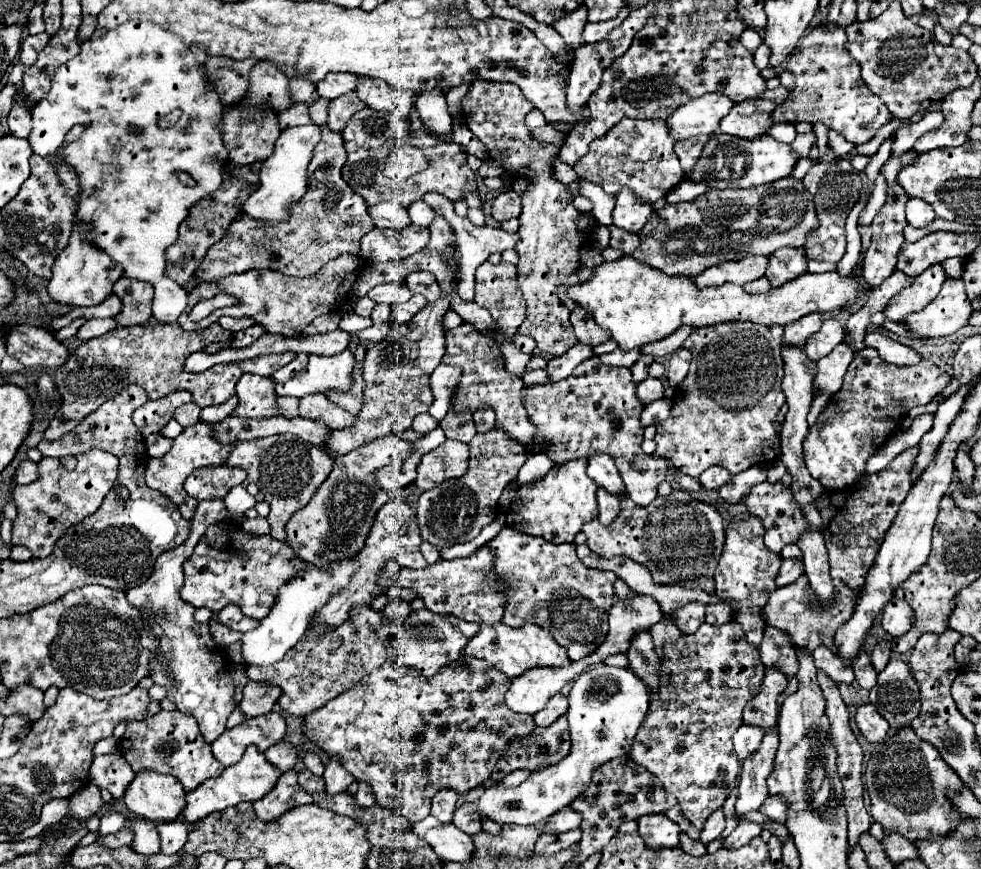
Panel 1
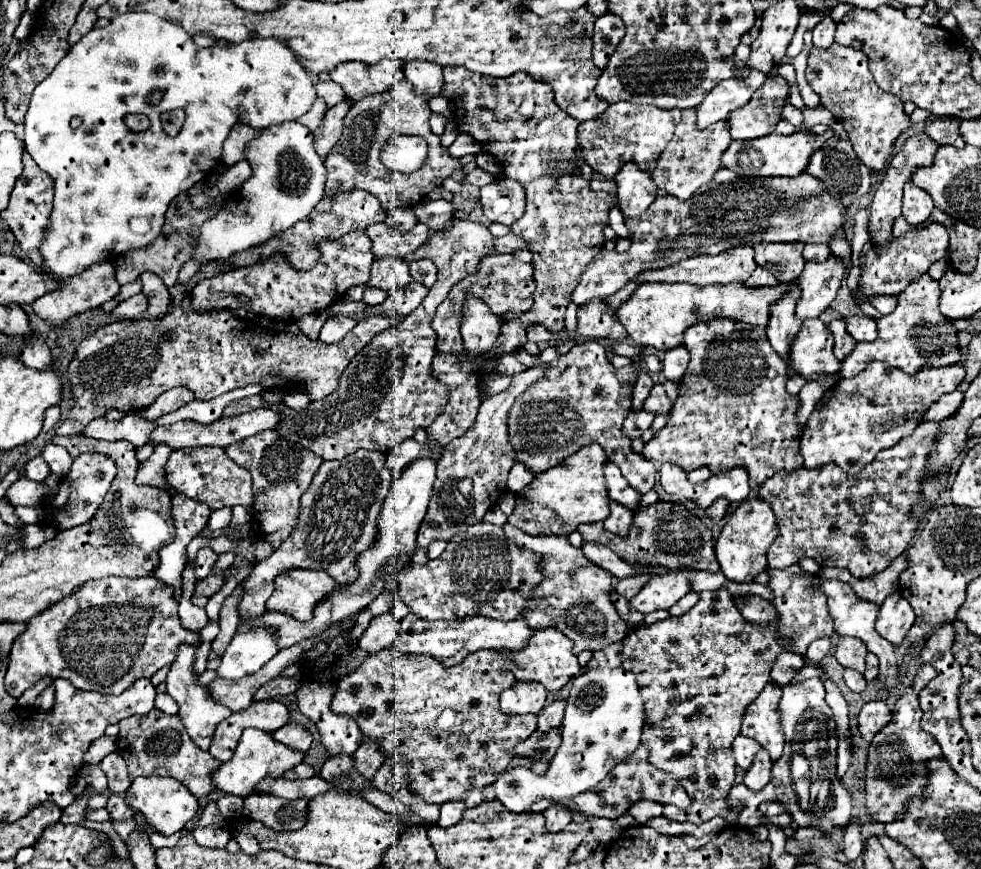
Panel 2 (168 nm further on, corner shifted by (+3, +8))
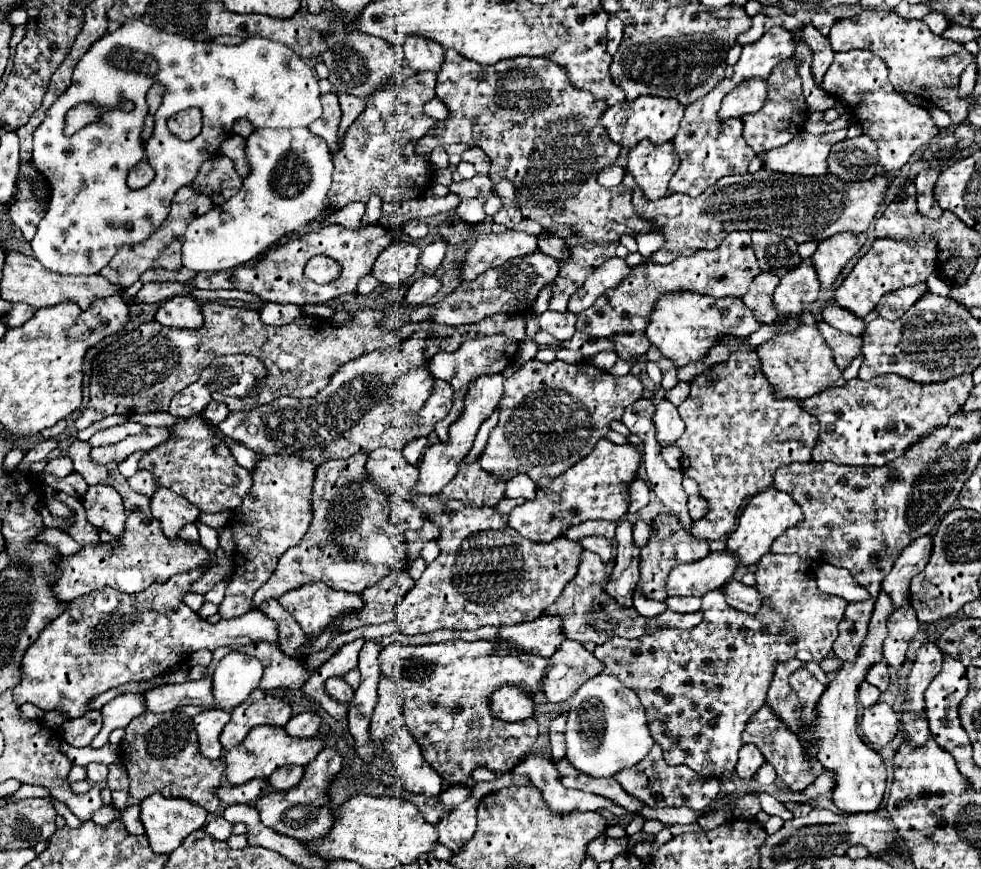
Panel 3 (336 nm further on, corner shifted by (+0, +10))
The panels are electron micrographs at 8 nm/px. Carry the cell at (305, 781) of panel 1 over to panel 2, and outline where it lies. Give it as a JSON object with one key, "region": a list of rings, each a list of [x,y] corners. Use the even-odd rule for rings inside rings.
{"region":[[[300,763],[294,769],[286,771],[284,777],[286,779],[310,779],[310,777],[314,777],[314,769],[310,765],[306,765],[306,763]]]}

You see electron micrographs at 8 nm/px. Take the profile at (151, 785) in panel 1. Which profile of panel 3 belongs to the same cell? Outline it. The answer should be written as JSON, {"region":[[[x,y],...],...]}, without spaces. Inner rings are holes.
{"region":[[[153,793],[141,801],[141,821],[145,827],[145,835],[151,843],[151,849],[155,853],[171,853],[177,849],[189,833],[203,827],[207,821],[207,811],[203,811],[199,805],[181,799],[181,797],[165,797],[161,793]]]}

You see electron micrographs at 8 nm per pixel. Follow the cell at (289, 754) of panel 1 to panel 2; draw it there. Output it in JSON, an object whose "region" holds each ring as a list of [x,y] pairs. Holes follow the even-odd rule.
{"region":[[[288,723],[288,725],[280,727],[278,731],[272,733],[272,737],[276,741],[288,745],[290,749],[296,749],[296,751],[302,751],[302,753],[306,753],[312,745],[312,733],[298,723]]]}

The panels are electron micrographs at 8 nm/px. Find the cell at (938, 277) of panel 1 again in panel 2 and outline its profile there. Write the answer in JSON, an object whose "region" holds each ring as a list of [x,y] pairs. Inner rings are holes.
{"region":[[[928,273],[910,283],[898,295],[898,307],[894,309],[894,313],[878,319],[878,339],[872,343],[858,343],[852,355],[844,359],[840,369],[842,377],[858,375],[872,361],[884,361],[892,367],[902,369],[908,375],[916,375],[922,369],[956,365],[958,361],[962,361],[958,349],[958,329],[954,329],[952,321],[948,321],[940,313],[938,301],[940,301],[938,281],[934,281]]]}

